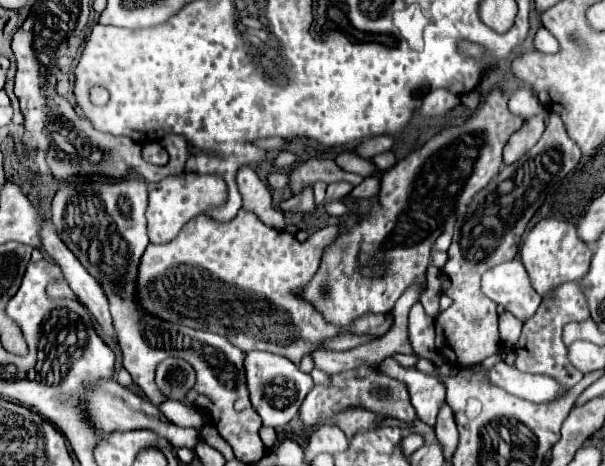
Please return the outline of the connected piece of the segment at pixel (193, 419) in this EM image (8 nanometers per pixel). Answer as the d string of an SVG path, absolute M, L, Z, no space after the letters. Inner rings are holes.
M167 401L163 405L159 405L159 409L163 411L163 415L167 419L171 419L175 425L181 427L195 427L201 429L205 425L205 417L197 411L197 409L189 409L177 401Z

